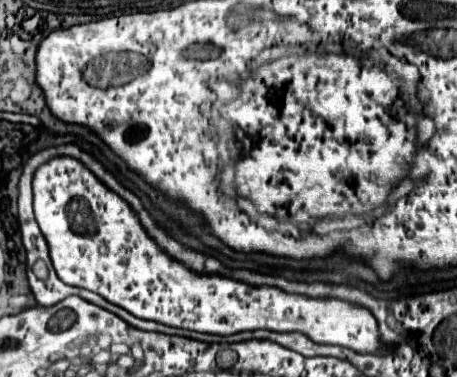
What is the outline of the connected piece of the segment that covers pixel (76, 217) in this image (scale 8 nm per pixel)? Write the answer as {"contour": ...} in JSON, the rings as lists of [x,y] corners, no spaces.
{"contour":[[[56,157],[50,163],[38,167],[34,175],[34,213],[40,231],[48,243],[50,259],[58,277],[66,285],[84,287],[102,295],[106,301],[130,311],[140,319],[214,335],[232,335],[254,329],[270,329],[280,333],[298,331],[310,337],[314,343],[350,347],[358,353],[384,355],[390,351],[380,343],[376,321],[372,313],[364,307],[350,305],[338,299],[306,299],[302,295],[290,295],[274,287],[250,287],[246,283],[232,281],[220,275],[192,273],[182,263],[162,253],[160,247],[146,235],[130,205],[116,193],[112,193],[106,185],[102,185],[80,161],[72,157]]]}

